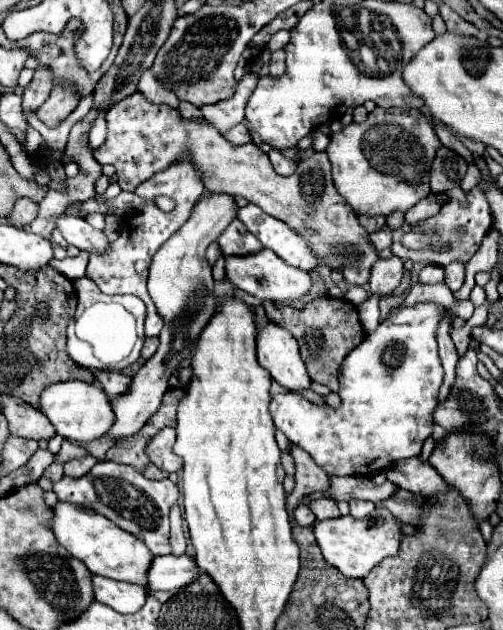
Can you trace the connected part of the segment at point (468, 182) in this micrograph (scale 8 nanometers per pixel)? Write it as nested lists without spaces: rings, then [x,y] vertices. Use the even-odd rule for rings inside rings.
[[[471,164],[469,170],[467,170],[467,176],[465,176],[463,182],[461,182],[461,188],[463,188],[465,192],[471,192],[471,190],[479,184],[479,180],[481,180],[481,172],[479,172],[479,168],[477,168],[475,164]]]

